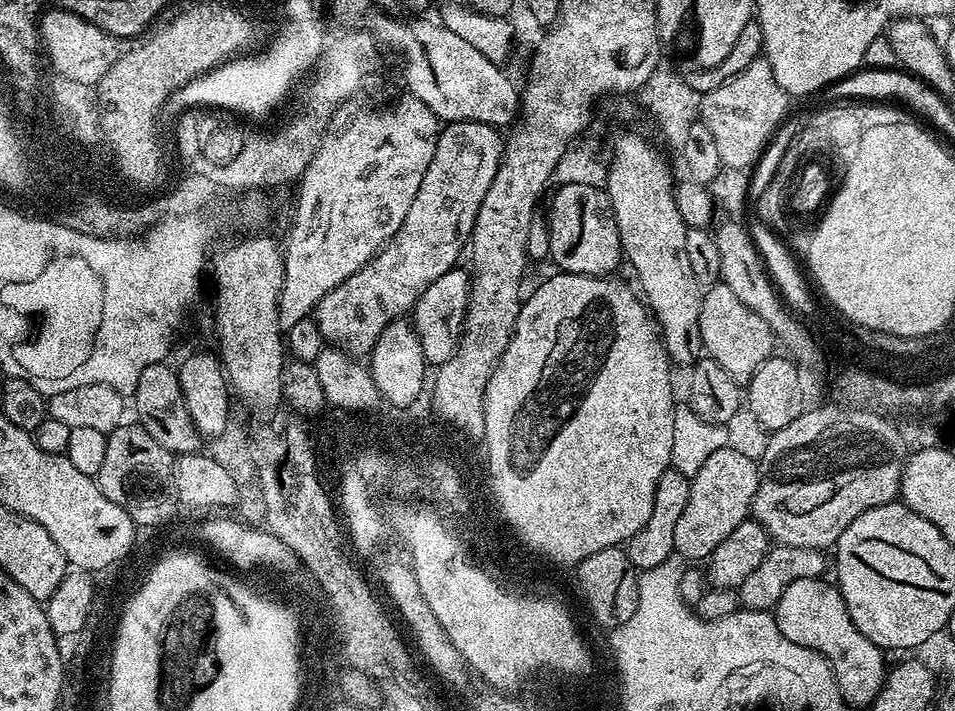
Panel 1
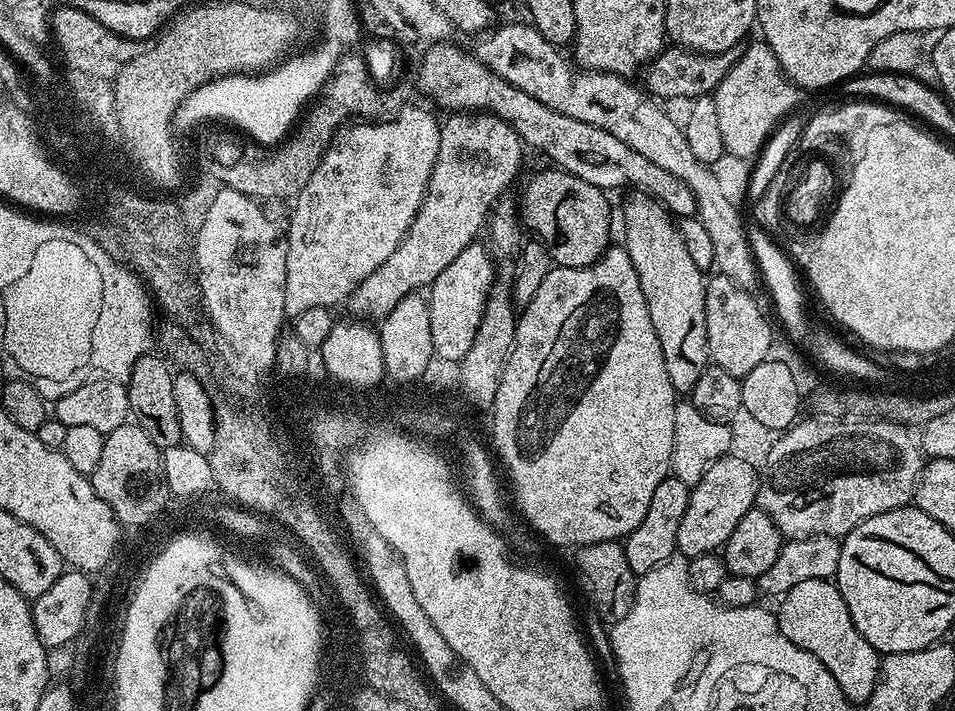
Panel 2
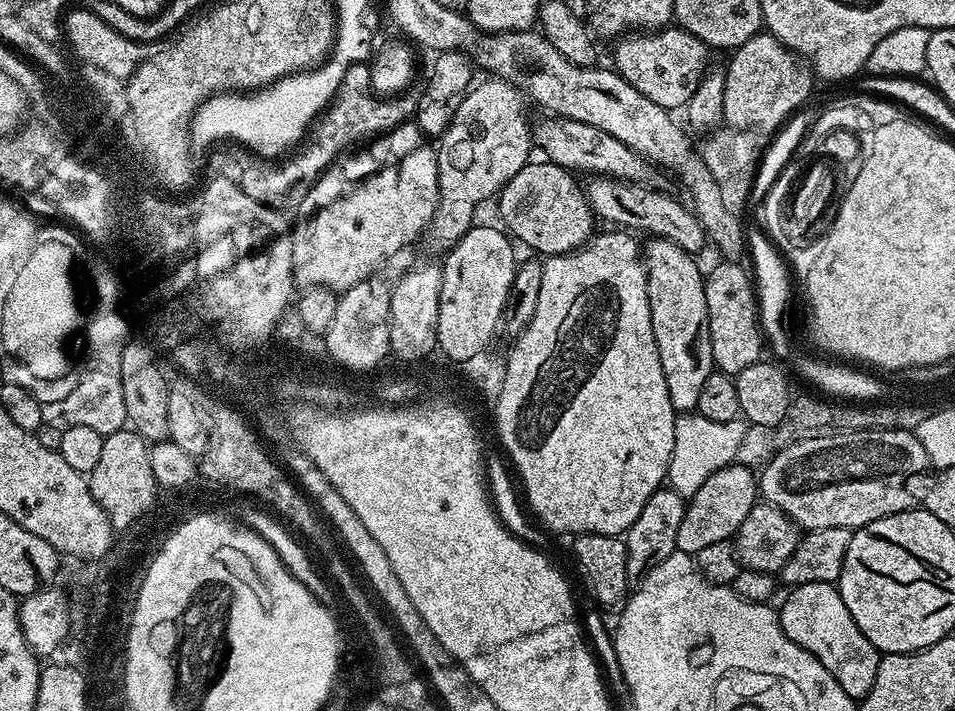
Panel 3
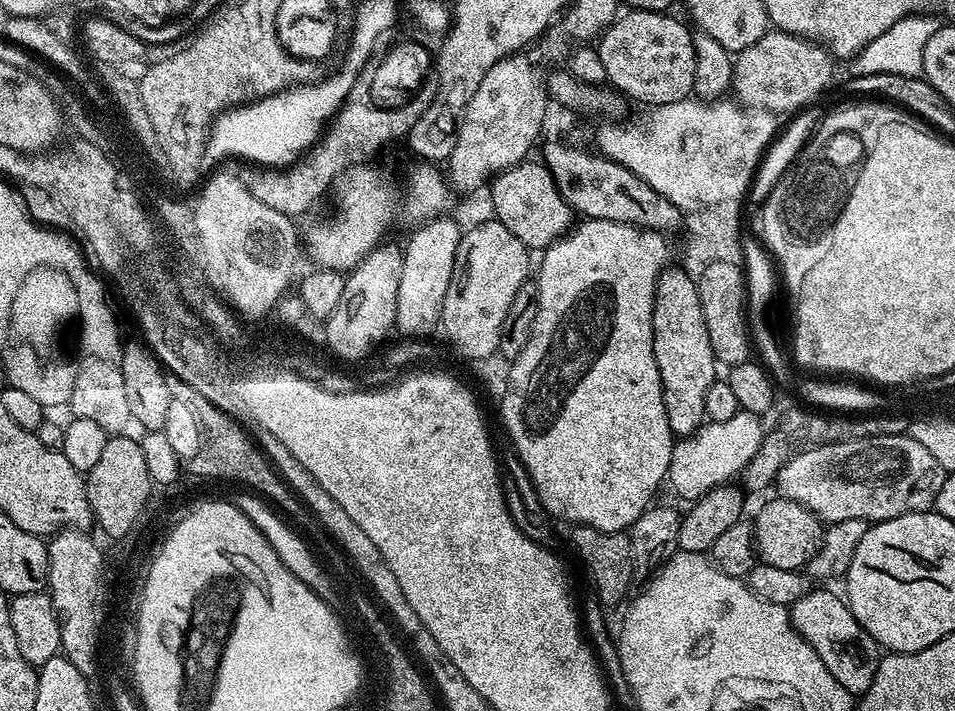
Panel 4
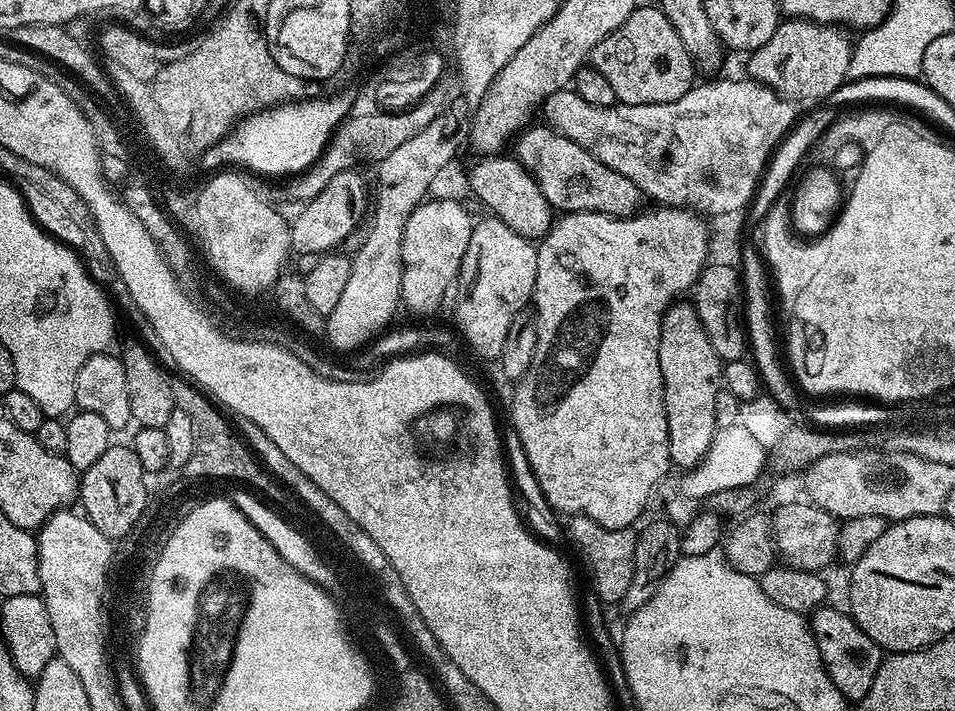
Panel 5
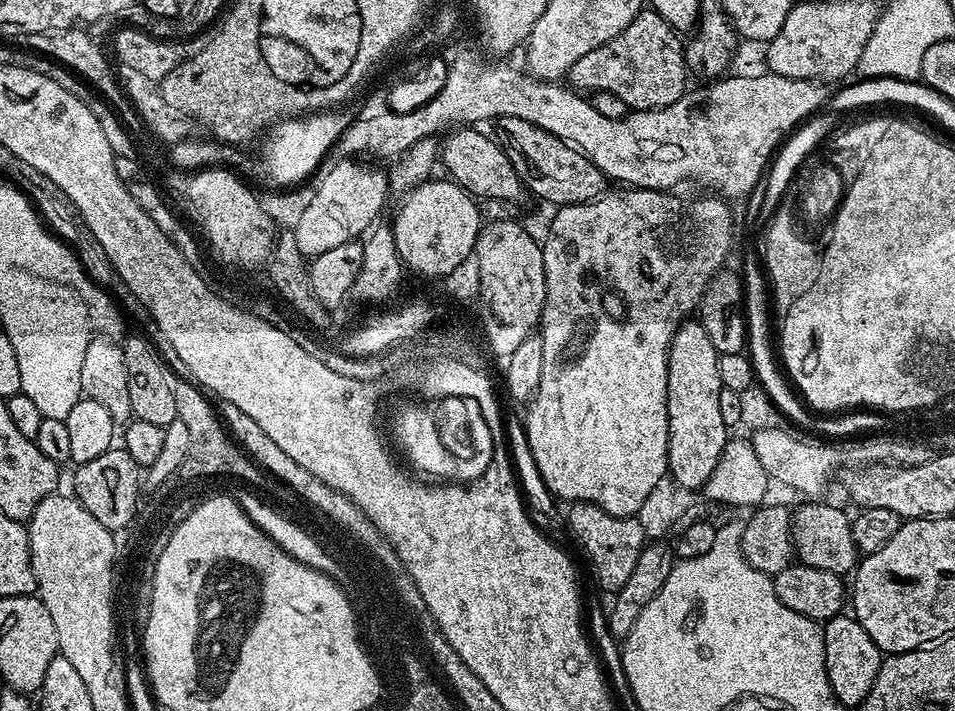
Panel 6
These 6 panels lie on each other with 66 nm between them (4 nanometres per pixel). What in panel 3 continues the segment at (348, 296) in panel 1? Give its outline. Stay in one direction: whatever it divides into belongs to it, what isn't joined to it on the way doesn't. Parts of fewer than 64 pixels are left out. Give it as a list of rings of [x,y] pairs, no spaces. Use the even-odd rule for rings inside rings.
[[[484,78],[484,80],[479,84],[479,82],[473,83],[469,87],[468,93],[464,95],[464,101],[458,106],[458,110],[452,116],[452,121],[450,126],[445,130],[443,136],[439,137],[438,147],[436,151],[436,162],[438,168],[437,180],[440,183],[440,203],[436,208],[436,213],[433,214],[431,223],[426,229],[426,239],[432,243],[432,248],[436,252],[443,253],[445,250],[453,248],[459,240],[466,235],[468,231],[474,227],[474,221],[472,220],[476,216],[476,207],[479,206],[483,200],[488,200],[497,195],[500,189],[503,188],[506,182],[510,182],[510,178],[514,178],[514,174],[518,174],[518,170],[522,170],[522,166],[526,166],[530,162],[530,157],[528,156],[531,152],[534,152],[534,145],[532,142],[532,129],[530,127],[530,119],[524,113],[524,100],[525,97],[522,95],[521,89],[517,88],[515,84],[511,84],[508,80],[501,80],[499,78]]]

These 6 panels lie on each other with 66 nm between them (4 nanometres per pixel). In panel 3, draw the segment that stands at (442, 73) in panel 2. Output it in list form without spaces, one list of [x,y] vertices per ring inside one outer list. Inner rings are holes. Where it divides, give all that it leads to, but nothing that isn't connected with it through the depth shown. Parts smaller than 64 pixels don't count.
[[[544,118],[531,125],[532,142],[537,149],[545,152],[547,159],[553,164],[571,170],[573,173],[595,174],[597,176],[613,176],[615,180],[647,181],[649,161],[639,156],[630,146],[618,142],[606,130],[598,130],[598,126],[586,126],[586,122],[574,122],[563,118]]]

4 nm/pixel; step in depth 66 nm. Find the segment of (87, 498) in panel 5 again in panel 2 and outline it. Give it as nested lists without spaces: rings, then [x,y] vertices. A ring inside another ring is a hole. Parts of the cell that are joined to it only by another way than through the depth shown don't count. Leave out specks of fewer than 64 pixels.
[[[135,422],[118,426],[118,430],[110,430],[105,435],[98,467],[92,471],[90,479],[98,498],[110,506],[116,519],[124,526],[149,521],[148,516],[152,513],[160,514],[170,495],[168,483],[164,480],[161,449]]]

